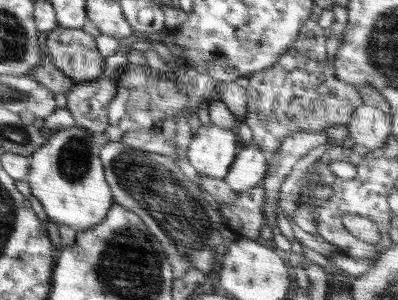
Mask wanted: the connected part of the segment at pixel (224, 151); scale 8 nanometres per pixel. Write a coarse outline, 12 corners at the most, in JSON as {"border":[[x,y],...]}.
{"border":[[211,123],[191,138],[187,158],[224,179],[239,150],[237,128]]}

